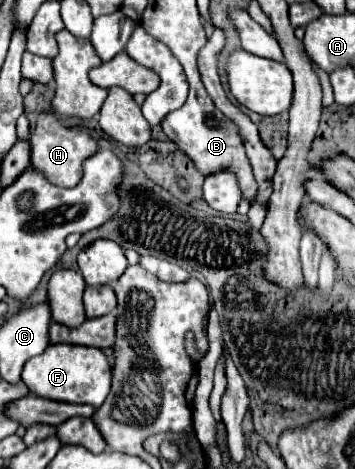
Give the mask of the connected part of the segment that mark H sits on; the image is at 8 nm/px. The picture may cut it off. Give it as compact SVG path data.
M40 113L36 119L36 131L30 135L30 167L46 175L56 187L76 187L82 179L82 163L98 149L98 141L88 133L76 127L66 127L54 113Z

